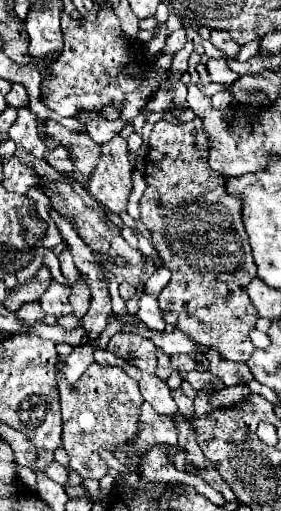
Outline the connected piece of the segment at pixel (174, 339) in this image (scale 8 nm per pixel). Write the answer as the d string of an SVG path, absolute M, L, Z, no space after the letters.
M141 325L133 331L135 335L143 335L145 339L151 339L159 349L163 349L167 355L181 355L181 353L203 353L203 347L193 341L189 335L185 337L185 333L181 333L179 329L175 329L173 333L159 333L159 331L151 331L149 327Z

